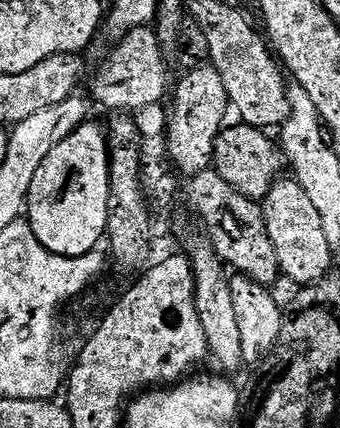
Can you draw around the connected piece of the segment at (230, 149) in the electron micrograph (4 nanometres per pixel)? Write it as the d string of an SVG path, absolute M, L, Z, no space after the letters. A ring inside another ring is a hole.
M235 122L235 125L224 127L215 140L215 150L213 153L213 170L221 174L233 190L237 190L241 195L248 196L250 200L261 202L269 194L269 190L275 185L276 180L280 179L285 172L285 157L282 147L270 140L268 133L262 128L254 128L251 124Z

